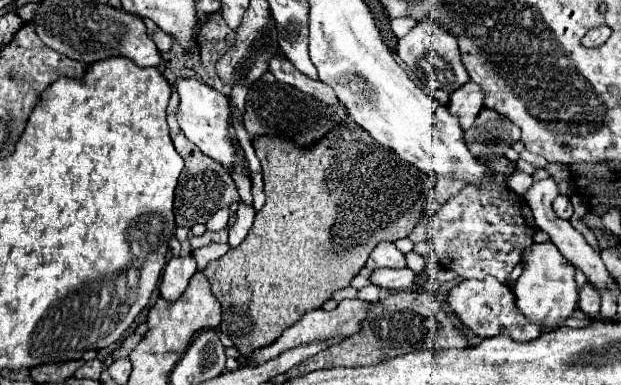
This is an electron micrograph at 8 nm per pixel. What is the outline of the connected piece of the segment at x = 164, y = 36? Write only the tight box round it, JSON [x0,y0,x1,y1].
[144,19,172,53]

